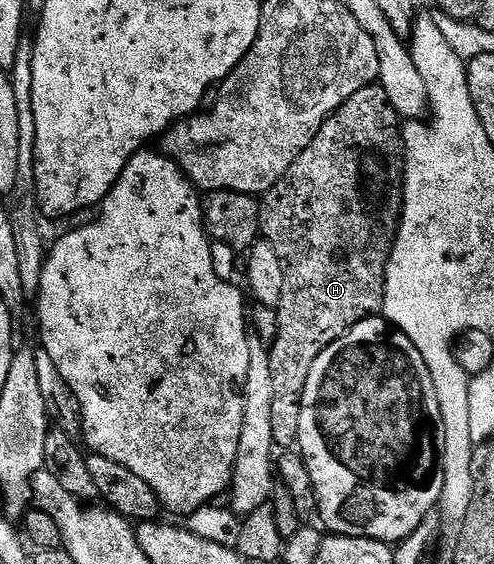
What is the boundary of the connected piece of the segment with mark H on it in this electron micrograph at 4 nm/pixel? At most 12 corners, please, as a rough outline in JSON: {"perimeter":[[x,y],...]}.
{"perimeter":[[380,83],[260,197],[283,266],[274,445],[315,358],[385,306],[405,206]]}

